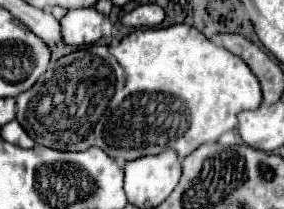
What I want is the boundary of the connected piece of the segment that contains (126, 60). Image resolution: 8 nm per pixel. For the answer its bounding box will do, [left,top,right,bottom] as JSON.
[17,24,259,162]

